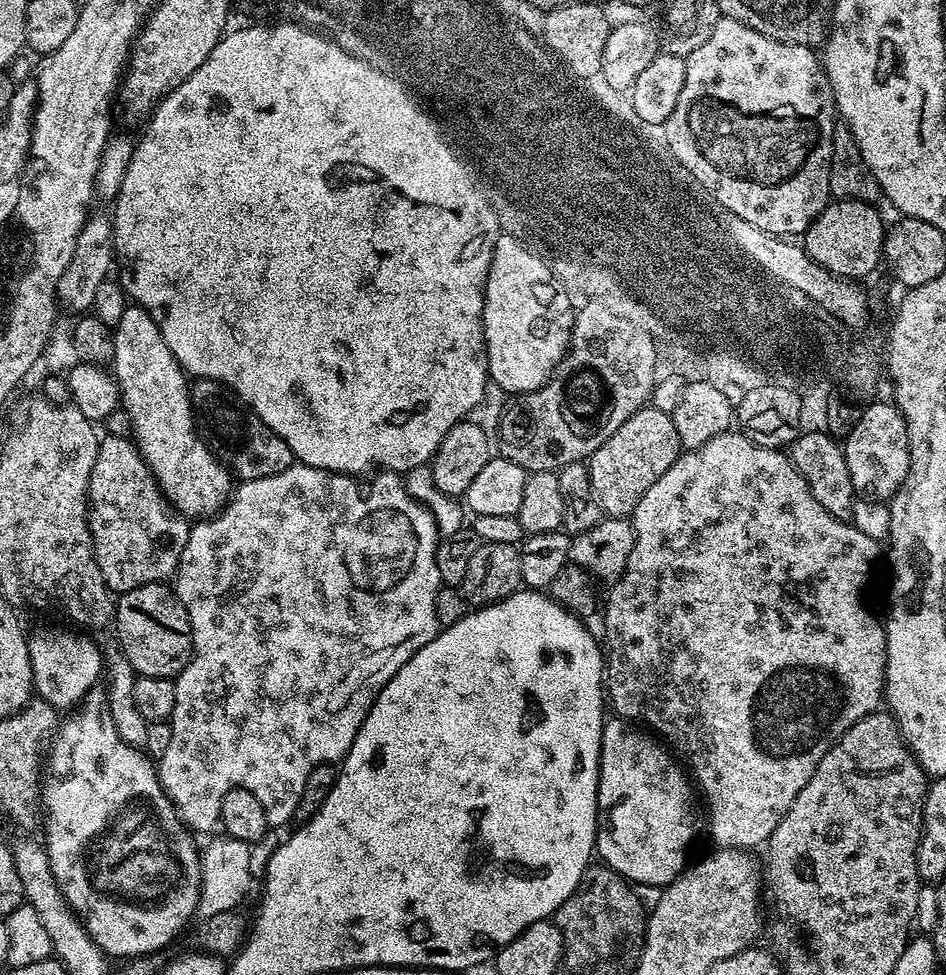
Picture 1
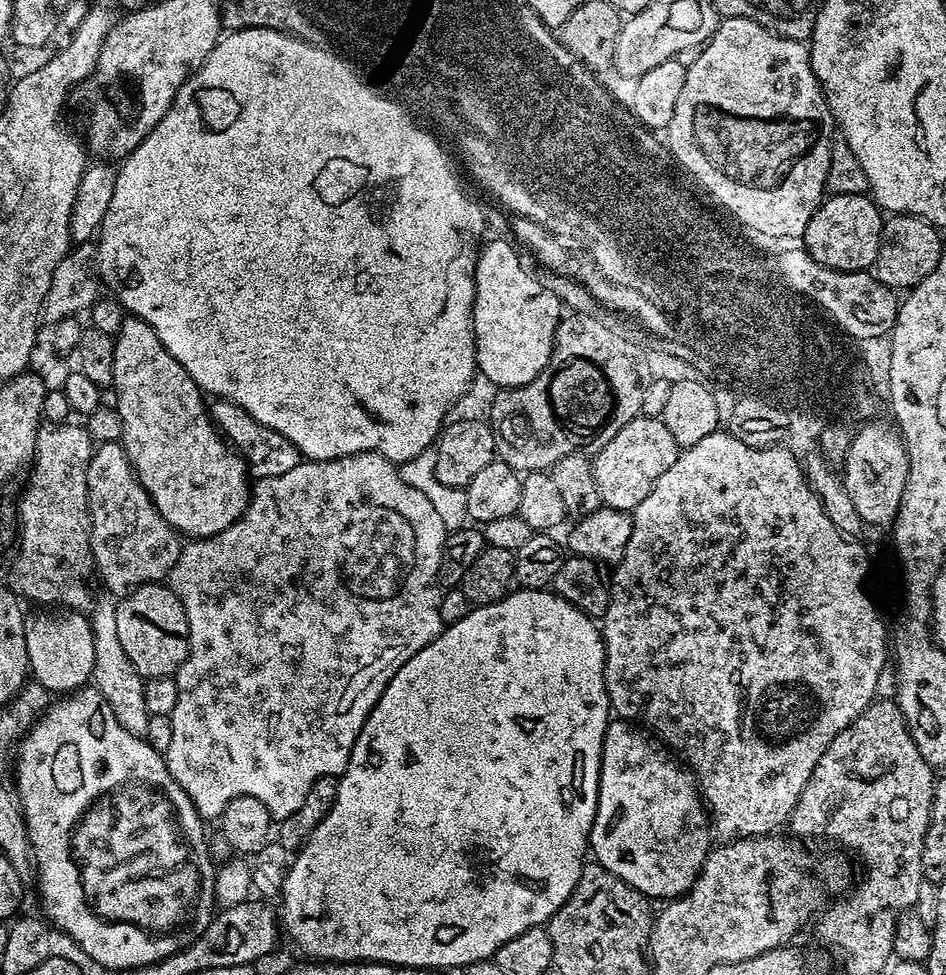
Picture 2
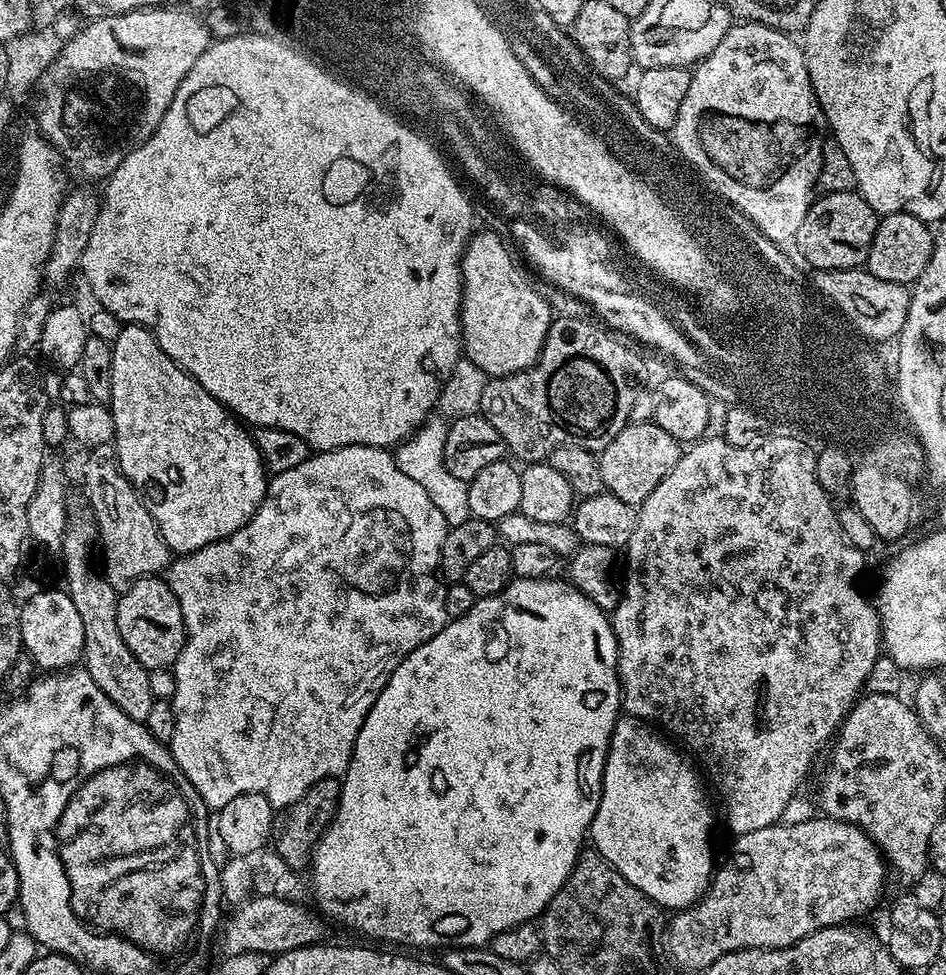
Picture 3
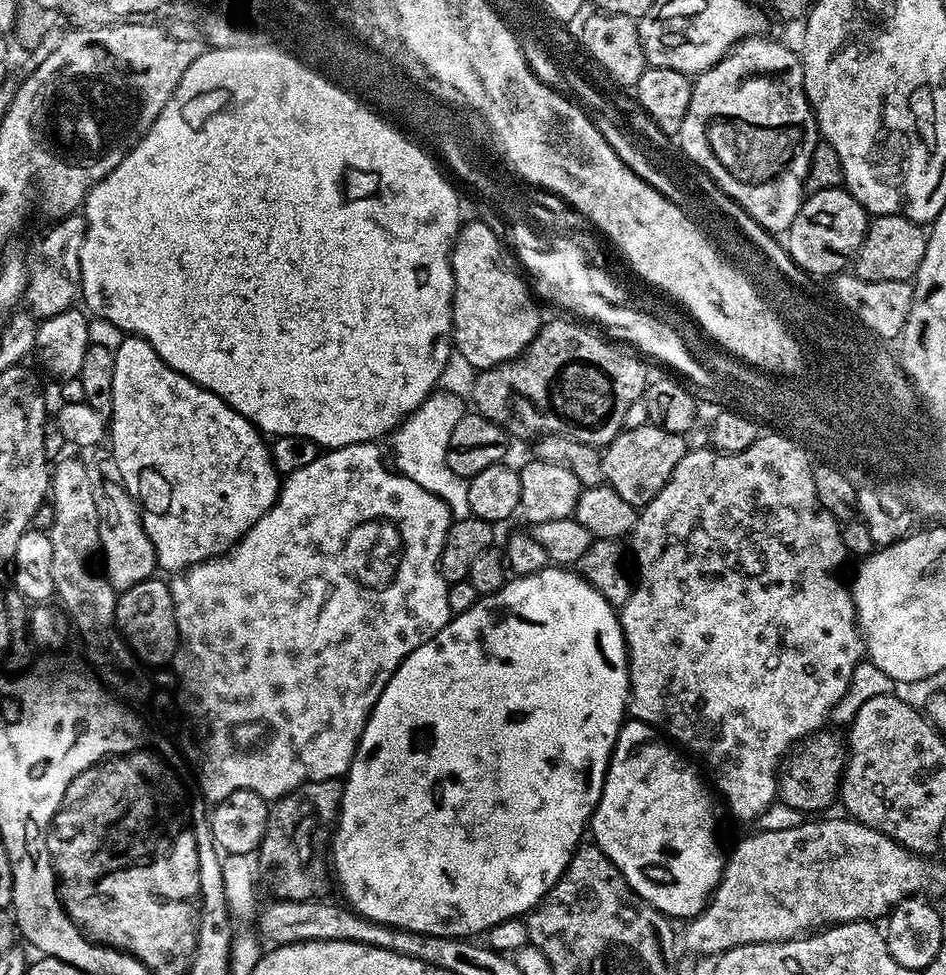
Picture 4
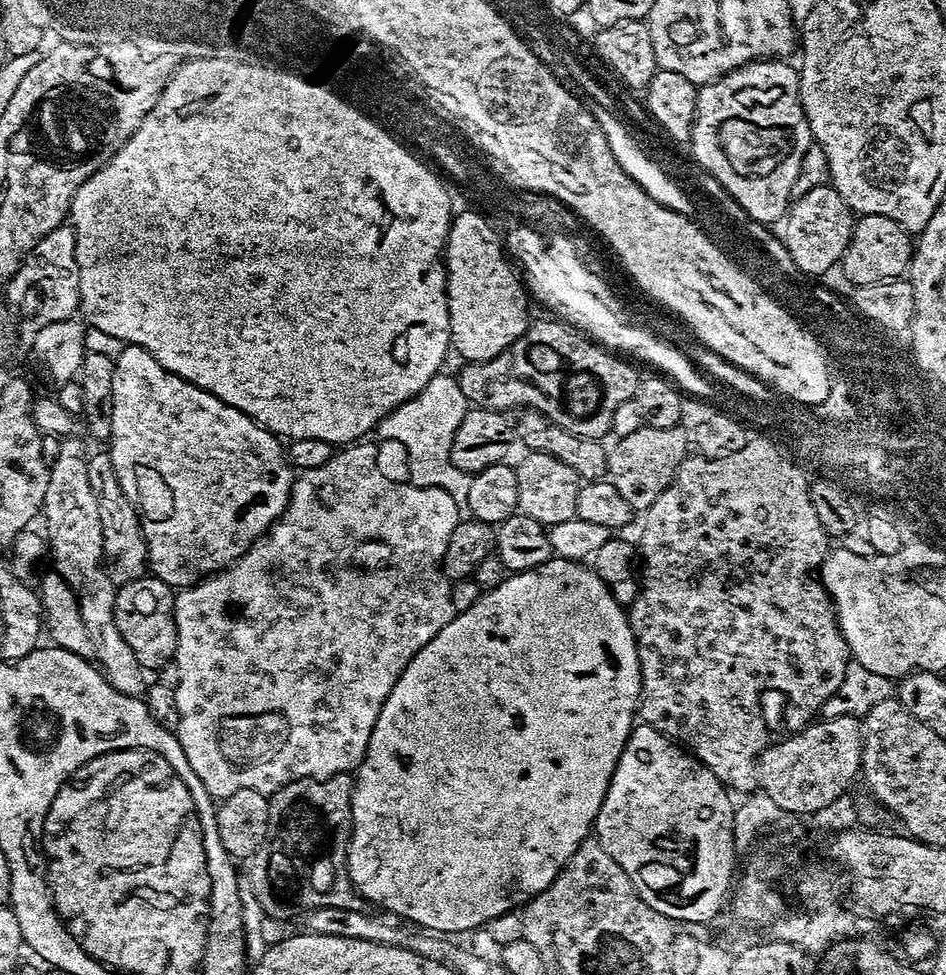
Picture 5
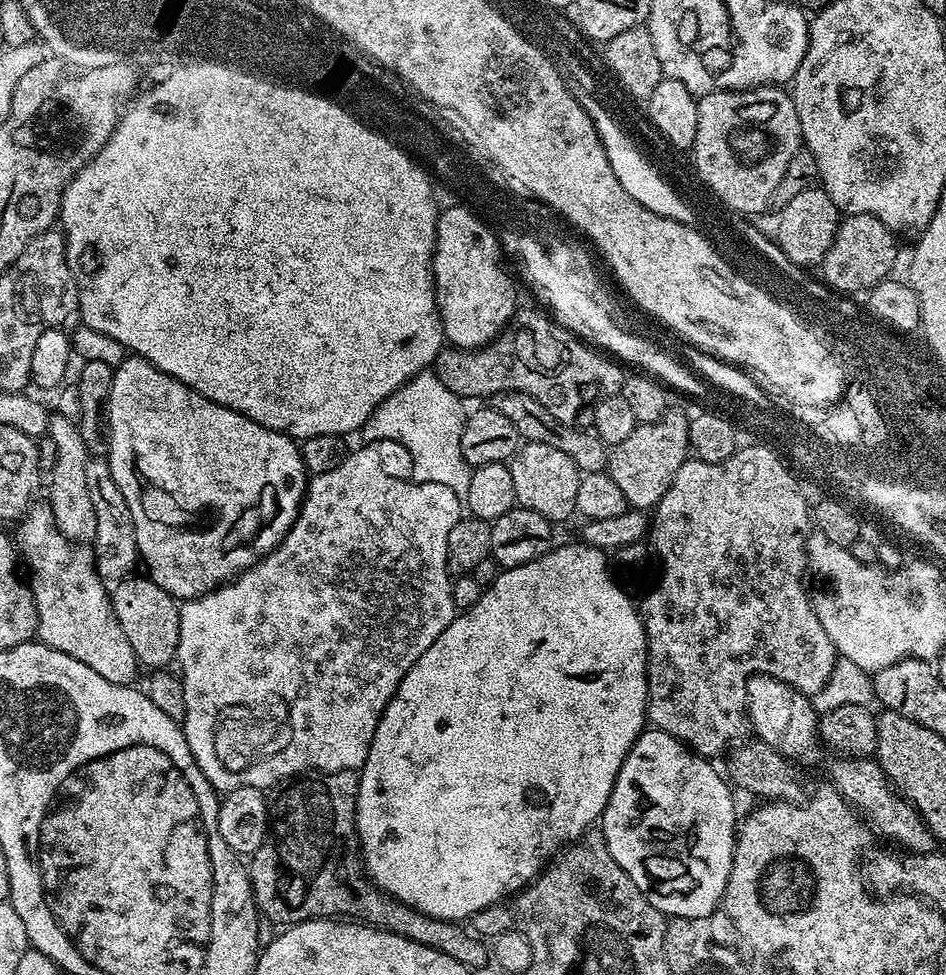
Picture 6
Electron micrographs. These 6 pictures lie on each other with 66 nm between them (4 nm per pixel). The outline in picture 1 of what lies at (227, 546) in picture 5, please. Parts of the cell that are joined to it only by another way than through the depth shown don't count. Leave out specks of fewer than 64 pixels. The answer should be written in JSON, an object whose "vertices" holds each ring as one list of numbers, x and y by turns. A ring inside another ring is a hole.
{"vertices":[[129,306,122,318,114,326,114,358,111,367,116,381,120,383,120,402,128,412,132,423,132,433,141,458,148,463,148,469,160,483,169,504,185,518,211,518,227,505,234,491,234,477,225,465,221,464,216,453,200,439,196,430,196,417,192,415,190,380,179,362,174,358,162,330,150,318,145,308]]}

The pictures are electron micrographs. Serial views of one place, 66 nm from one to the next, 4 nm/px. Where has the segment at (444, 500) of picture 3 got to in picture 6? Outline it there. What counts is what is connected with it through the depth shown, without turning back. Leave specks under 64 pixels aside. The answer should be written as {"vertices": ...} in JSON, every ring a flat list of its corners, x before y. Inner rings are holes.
{"vertices":[[435,371,419,372,379,404,360,429,361,441,366,444,384,439,400,442,410,450,415,483,447,486,461,504,467,503,473,467,462,458,461,438,466,419,463,404,463,399,450,391]]}

